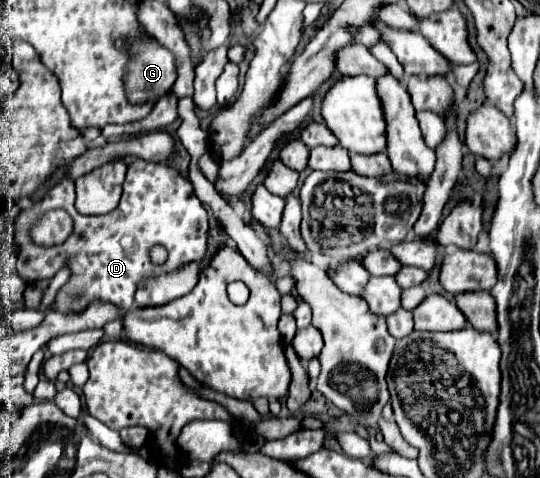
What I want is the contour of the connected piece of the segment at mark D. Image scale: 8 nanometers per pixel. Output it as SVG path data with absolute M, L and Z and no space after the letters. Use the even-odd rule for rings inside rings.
M145 159L131 161L119 207L113 213L97 217L79 215L73 205L73 181L61 181L41 203L23 211L23 233L17 233L21 245L17 275L25 281L37 281L53 277L63 265L69 265L71 279L57 293L53 303L55 311L83 311L95 299L109 301L121 311L129 311L137 283L143 277L169 273L189 261L201 261L207 251L207 211L195 197L191 183L183 181L179 175L173 181L173 175L173 169L167 165L147 163ZM49 209L65 209L73 219L73 231L65 243L45 247L33 243L29 231ZM153 245L163 245L167 249L167 261L163 265L151 265L149 251Z

